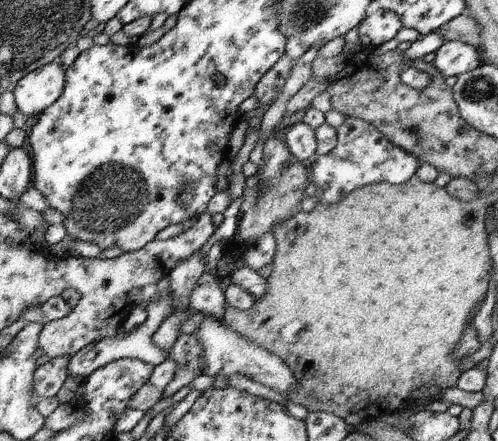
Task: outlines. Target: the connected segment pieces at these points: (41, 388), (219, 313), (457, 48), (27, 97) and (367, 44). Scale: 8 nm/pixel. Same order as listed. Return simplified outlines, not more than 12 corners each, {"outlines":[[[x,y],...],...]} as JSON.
{"outlines":[[[58,356],[36,371],[36,393],[56,396],[69,376],[70,356]],[[198,278],[191,308],[222,321],[227,306],[221,279]],[[456,40],[438,48],[434,66],[445,78],[481,63],[478,47]],[[57,60],[24,76],[13,91],[30,117],[65,91]],[[380,8],[359,25],[364,49],[395,38],[404,24]]]}

